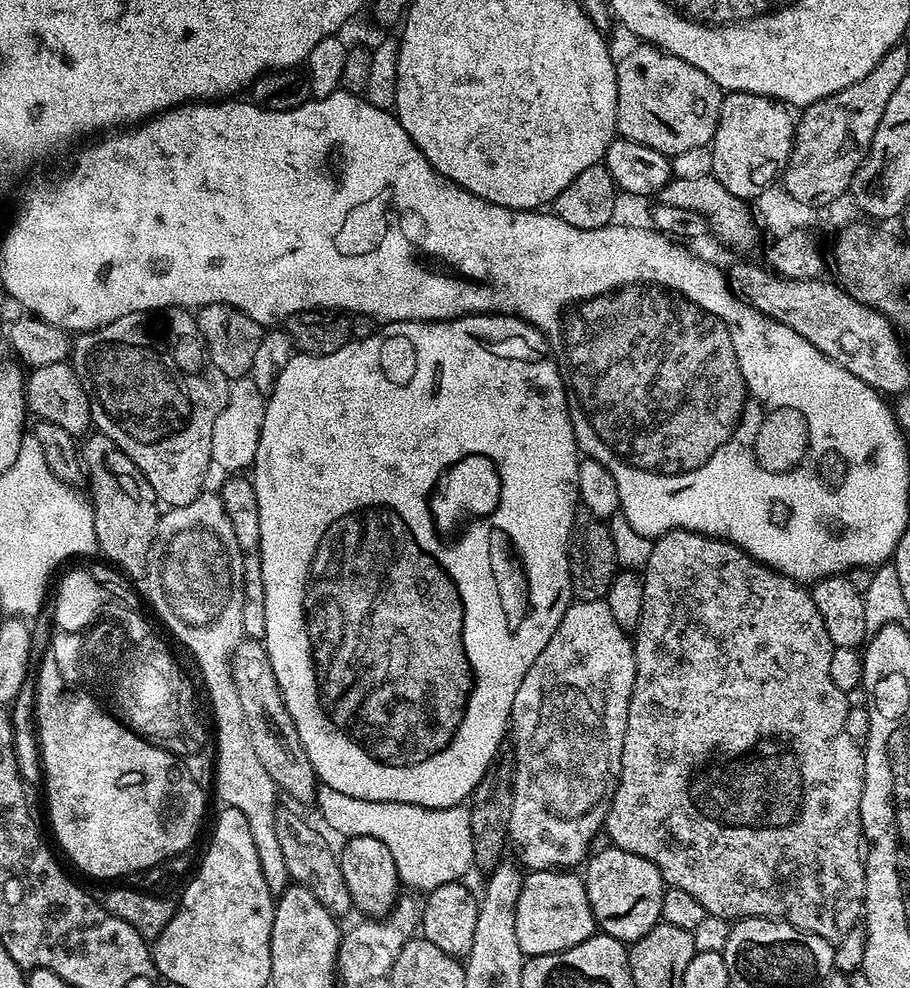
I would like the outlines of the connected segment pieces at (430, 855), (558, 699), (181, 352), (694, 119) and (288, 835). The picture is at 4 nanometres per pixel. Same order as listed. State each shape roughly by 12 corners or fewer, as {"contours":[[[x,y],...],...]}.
{"contours":[[[320,786],[341,838],[385,843],[404,888],[473,871],[467,807],[370,802]],[[607,599],[562,614],[514,694],[508,838],[585,863],[636,681]],[[191,311],[79,333],[95,431],[157,501],[202,495],[230,381]],[[647,42],[616,64],[616,131],[711,145],[722,89]],[[276,809],[289,877],[328,912],[352,912],[337,853],[298,813]]]}

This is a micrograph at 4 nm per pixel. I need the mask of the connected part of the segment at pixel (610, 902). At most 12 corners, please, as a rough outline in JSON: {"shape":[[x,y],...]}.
{"shape":[[613,846],[582,879],[603,935],[634,942],[661,923],[666,885]]}

